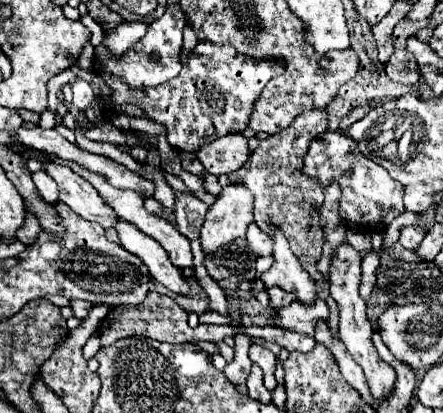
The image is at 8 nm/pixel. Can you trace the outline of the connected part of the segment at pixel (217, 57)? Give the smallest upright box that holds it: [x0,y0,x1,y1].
[94,43,284,153]

